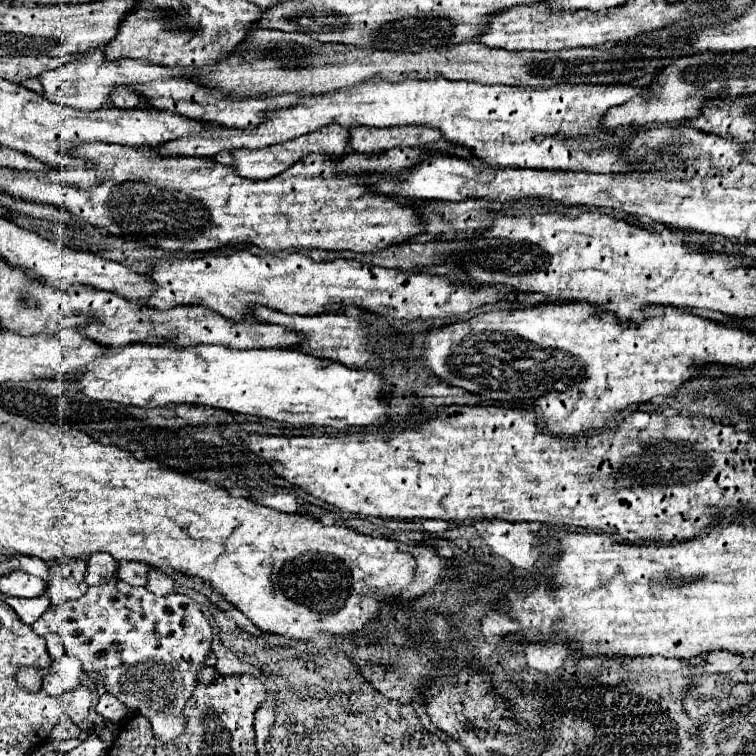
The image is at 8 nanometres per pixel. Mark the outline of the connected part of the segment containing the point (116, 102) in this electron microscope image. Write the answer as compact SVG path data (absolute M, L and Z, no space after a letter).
M117 87L111 95L111 103L117 109L137 109L141 105L139 95L131 87Z

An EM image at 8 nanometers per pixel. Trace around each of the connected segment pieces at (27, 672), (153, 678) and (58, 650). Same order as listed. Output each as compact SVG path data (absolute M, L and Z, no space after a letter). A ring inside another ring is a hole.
M25 667L17 673L17 683L29 691L37 691L41 687L41 673L37 669L33 671L31 667Z
M111 579L103 585L93 585L77 599L69 601L57 611L57 625L71 657L77 657L83 671L95 677L111 695L125 703L133 713L147 717L153 725L153 733L169 743L185 731L183 707L199 683L199 673L205 667L205 659L211 653L211 625L201 611L201 605L189 597L171 593L165 597L153 595L145 587L131 587L121 579Z
M49 633L45 635L45 641L47 641L47 649L49 649L49 655L53 659L57 659L61 653L65 653L65 647L61 643L61 637L57 633Z

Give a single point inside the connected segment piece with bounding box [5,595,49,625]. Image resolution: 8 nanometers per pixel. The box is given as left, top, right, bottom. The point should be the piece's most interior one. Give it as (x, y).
(29, 610)

